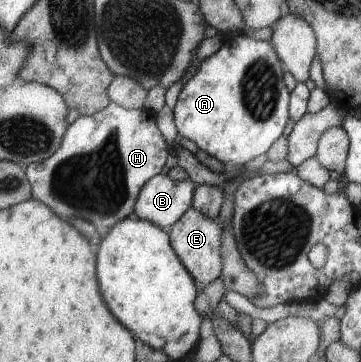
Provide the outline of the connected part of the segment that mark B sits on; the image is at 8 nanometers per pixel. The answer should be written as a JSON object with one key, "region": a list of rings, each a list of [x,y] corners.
{"region":[[[159,173],[142,188],[134,204],[133,216],[151,221],[161,228],[169,228],[192,206],[193,183],[190,178],[176,181],[165,173]]]}

